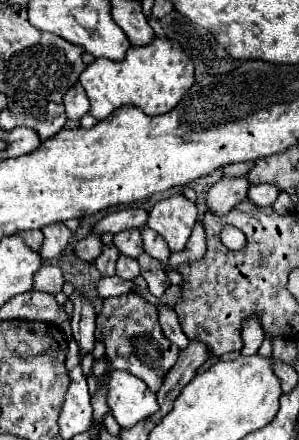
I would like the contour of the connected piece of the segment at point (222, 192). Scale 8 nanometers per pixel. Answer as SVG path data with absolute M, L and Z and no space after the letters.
M246 177L242 179L220 179L216 185L212 185L206 193L206 207L212 215L222 217L232 207L242 203L248 193L248 181Z

